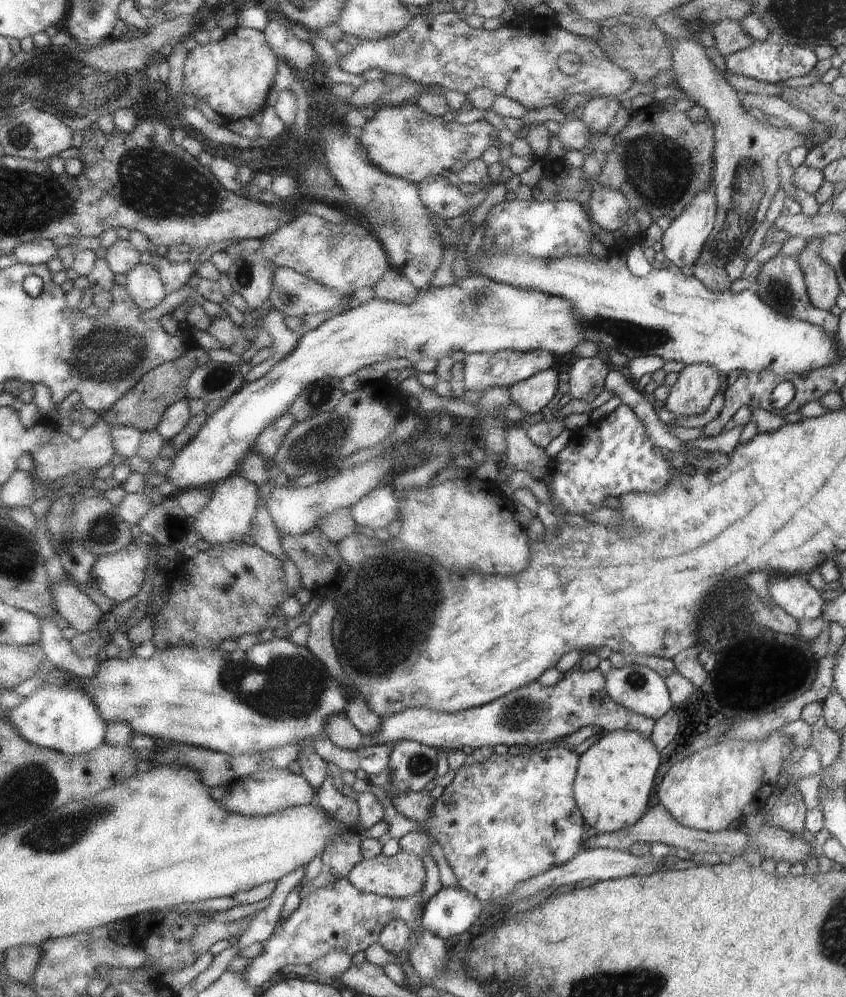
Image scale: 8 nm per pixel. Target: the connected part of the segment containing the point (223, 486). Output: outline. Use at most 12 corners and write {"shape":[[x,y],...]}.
{"shape":[[240,474],[216,483],[194,518],[212,546],[242,542],[260,493]]}

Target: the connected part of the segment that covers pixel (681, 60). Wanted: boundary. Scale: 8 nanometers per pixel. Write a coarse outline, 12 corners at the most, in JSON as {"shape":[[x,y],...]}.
{"shape":[[674,11],[673,72],[716,129],[716,223],[700,258],[723,268],[752,240],[778,159],[807,144],[757,120]]}

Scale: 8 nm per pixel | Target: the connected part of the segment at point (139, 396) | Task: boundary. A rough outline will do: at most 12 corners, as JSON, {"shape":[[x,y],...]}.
{"shape":[[204,349],[143,374],[100,418],[154,431],[187,398],[185,384],[210,360]]}

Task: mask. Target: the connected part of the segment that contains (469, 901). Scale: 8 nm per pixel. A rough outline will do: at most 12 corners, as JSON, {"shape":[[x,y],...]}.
{"shape":[[446,886],[425,904],[419,924],[448,940],[476,924],[484,906]]}

